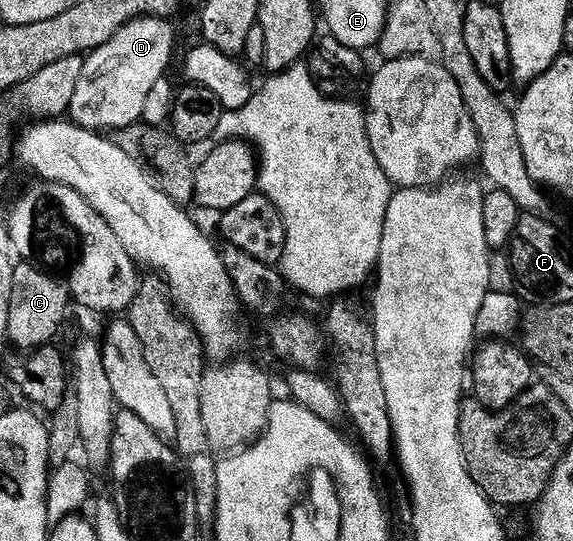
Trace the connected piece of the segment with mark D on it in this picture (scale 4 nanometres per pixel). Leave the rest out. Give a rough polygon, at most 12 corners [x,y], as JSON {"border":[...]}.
{"border":[[134,17],[85,57],[73,124],[138,124],[170,72],[173,29]]}

